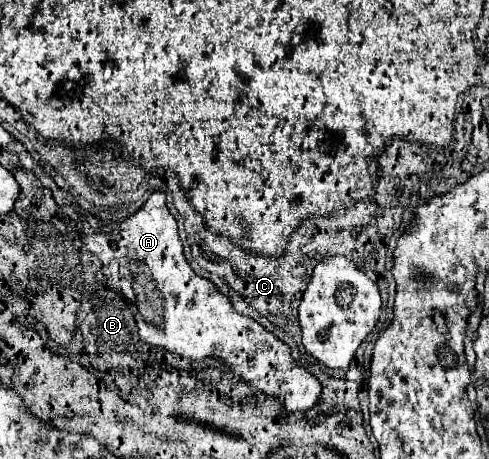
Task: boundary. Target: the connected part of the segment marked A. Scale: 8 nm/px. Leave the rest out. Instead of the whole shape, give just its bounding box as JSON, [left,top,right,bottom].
[50,187,322,413]

